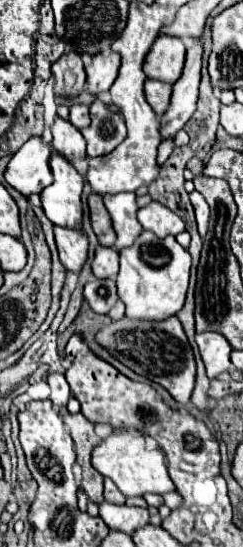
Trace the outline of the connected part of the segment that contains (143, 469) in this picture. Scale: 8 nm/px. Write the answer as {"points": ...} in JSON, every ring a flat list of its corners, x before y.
{"points":[[115,430,105,438,95,450,91,464,103,474,109,476,125,496,143,496,143,494,167,494,175,490,173,480,167,474,165,458,159,448,149,448,145,438,133,436,129,430]]}

